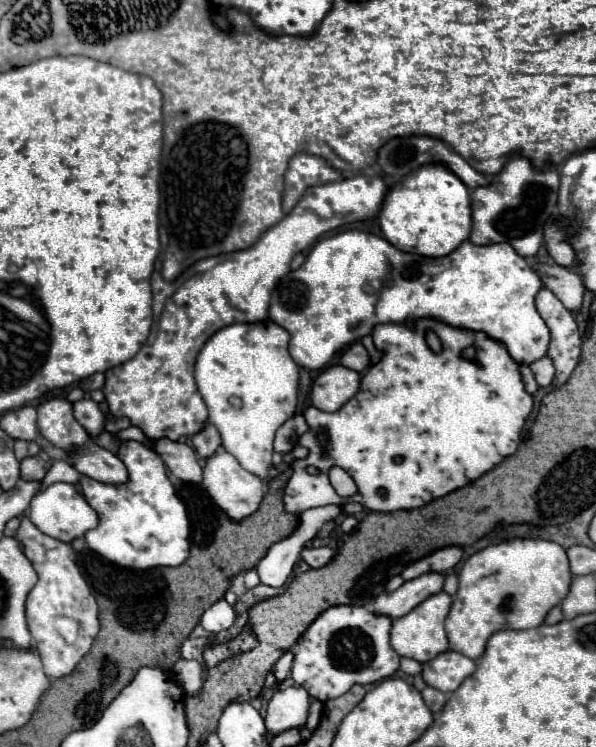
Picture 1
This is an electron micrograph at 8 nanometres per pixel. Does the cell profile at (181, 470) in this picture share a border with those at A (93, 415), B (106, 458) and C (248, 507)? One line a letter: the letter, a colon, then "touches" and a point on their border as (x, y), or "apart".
A: apart
B: apart
C: touches (202, 473)

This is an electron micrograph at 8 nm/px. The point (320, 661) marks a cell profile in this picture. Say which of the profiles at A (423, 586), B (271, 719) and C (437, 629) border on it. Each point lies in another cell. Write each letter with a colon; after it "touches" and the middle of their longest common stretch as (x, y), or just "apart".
A: touches (381, 613)
B: touches (301, 686)
C: touches (390, 642)

